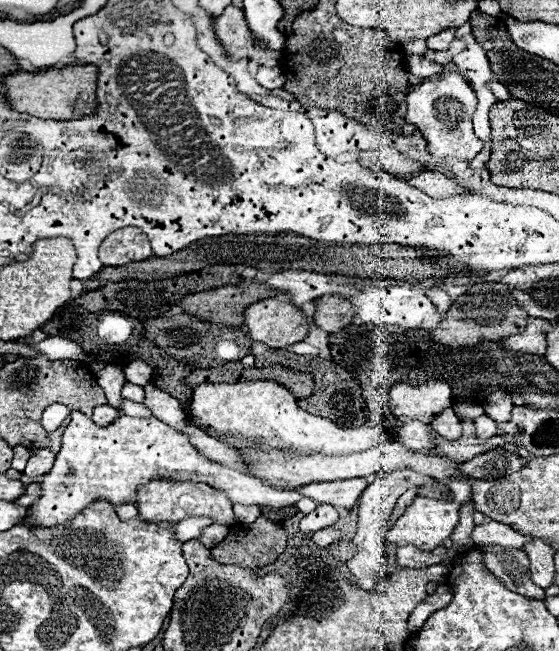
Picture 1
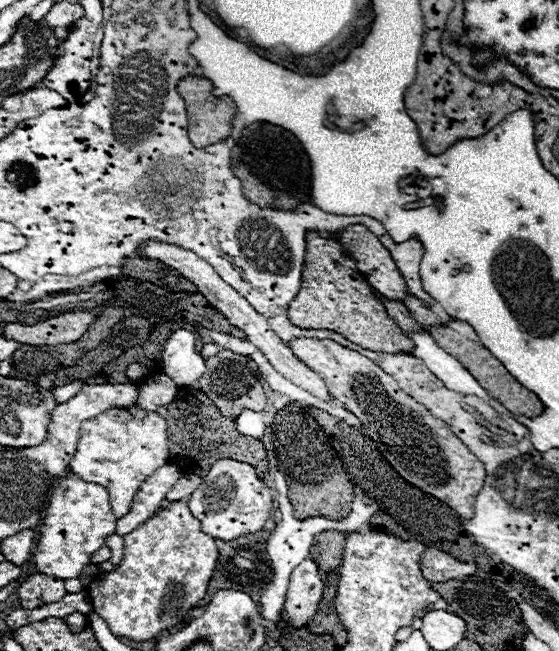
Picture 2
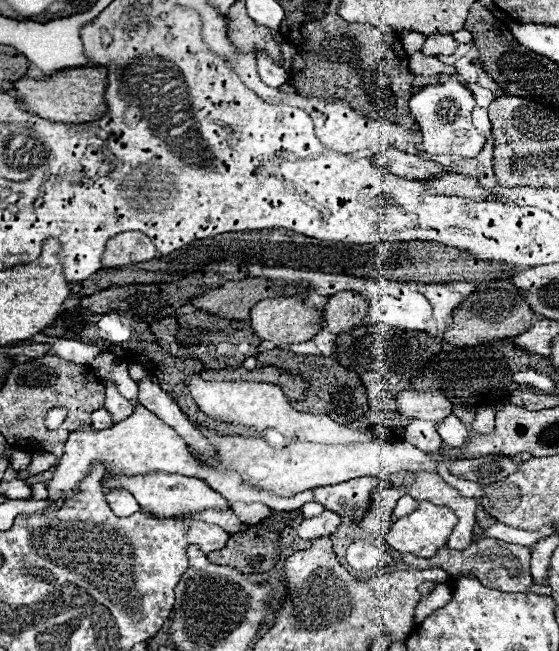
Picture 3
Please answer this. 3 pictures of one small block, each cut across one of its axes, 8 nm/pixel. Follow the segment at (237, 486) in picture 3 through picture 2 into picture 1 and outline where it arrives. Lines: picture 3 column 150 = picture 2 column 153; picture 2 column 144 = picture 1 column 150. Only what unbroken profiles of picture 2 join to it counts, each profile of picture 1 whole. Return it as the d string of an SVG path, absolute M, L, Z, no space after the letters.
M72 412L70 416L72 422L64 430L62 448L56 454L54 466L48 474L44 474L42 496L30 506L30 514L26 518L26 522L32 522L34 526L66 524L72 514L82 512L90 502L96 502L100 498L114 506L128 500L136 502L136 486L146 484L154 478L204 482L228 494L234 504L286 508L296 506L296 502L304 498L304 494L300 492L274 490L272 486L266 486L252 476L204 458L194 446L190 446L186 434L176 432L154 416L120 416L114 424L108 426L96 426L82 412Z

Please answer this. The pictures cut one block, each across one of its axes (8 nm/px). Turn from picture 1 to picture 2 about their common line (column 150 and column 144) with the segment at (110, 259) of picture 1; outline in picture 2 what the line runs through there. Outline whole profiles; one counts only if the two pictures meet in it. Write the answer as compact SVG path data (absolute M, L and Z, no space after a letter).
M148 242L148 246L144 246L140 254L146 256L146 258L160 260L160 262L164 262L164 264L168 264L168 266L180 270L180 274L184 274L184 278L188 278L188 280L198 288L198 292L200 292L212 306L216 306L216 310L220 310L220 312L228 318L228 322L232 322L232 326L240 328L240 330L246 334L246 338L248 338L256 348L260 348L260 350L264 352L264 356L268 358L268 362L270 362L284 378L288 378L290 382L302 386L304 390L308 390L310 394L314 394L314 396L320 398L320 400L334 400L332 394L328 392L324 380L322 380L318 374L314 374L302 360L298 360L298 358L292 354L292 350L270 330L270 326L268 326L268 322L264 320L264 316L258 314L258 312L248 304L248 300L242 298L232 286L228 286L228 284L216 274L216 270L214 270L208 262L204 262L204 260L198 258L194 252L184 250L184 248L180 248L180 246L174 246L174 244L158 244L158 242Z

